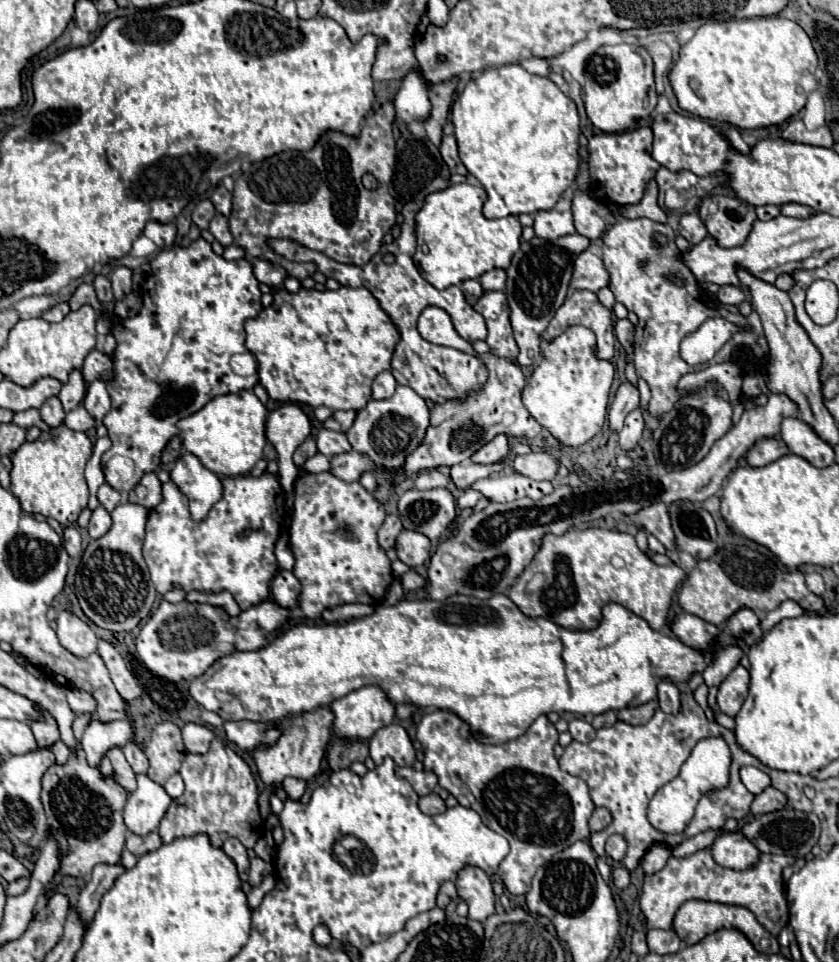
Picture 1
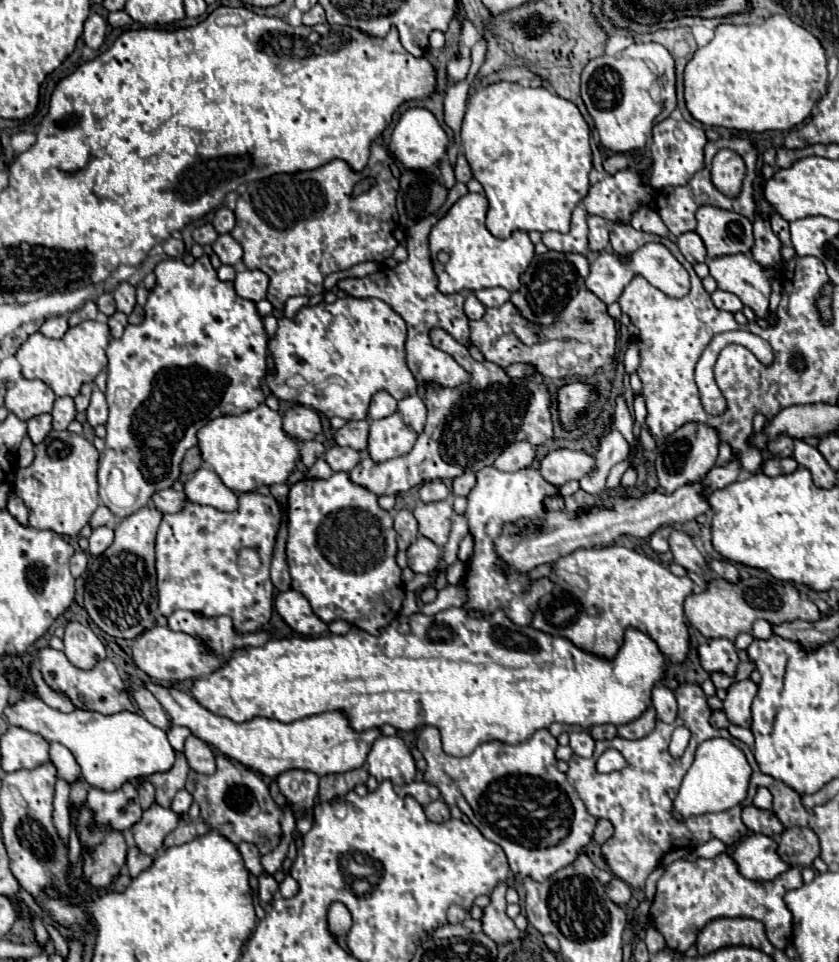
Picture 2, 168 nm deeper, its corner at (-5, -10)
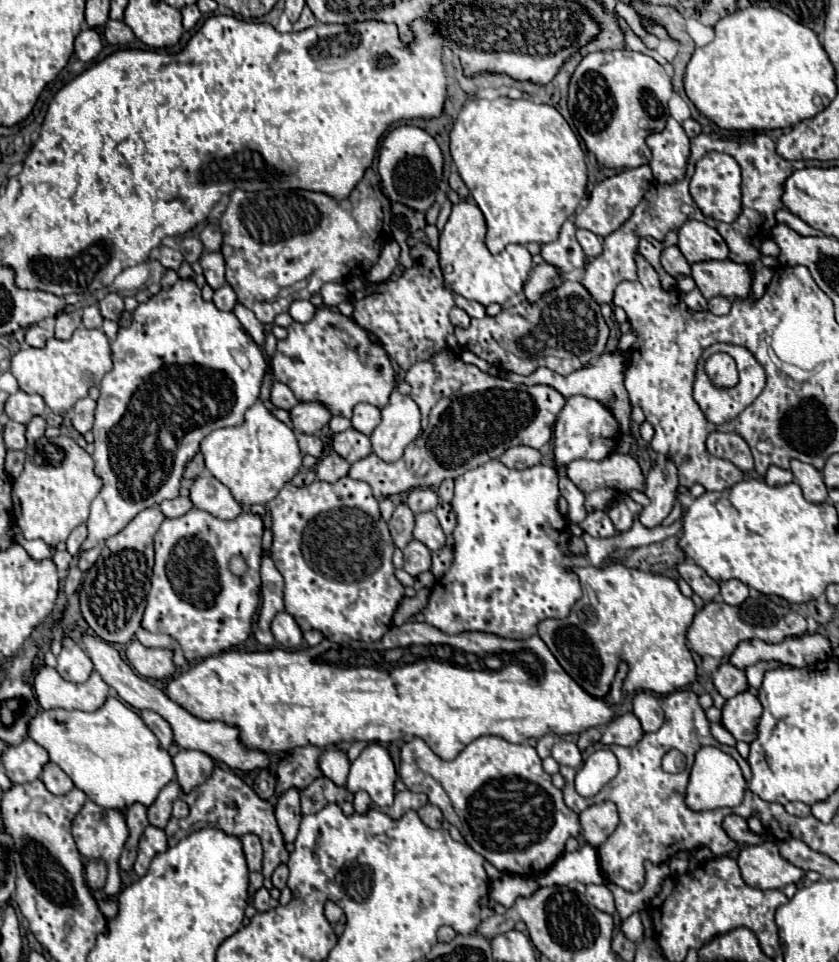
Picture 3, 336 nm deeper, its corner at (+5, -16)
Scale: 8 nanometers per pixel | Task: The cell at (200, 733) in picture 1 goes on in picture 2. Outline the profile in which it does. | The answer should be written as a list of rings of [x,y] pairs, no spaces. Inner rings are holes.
[[[188,736],[186,748],[184,748],[184,756],[186,756],[190,768],[196,770],[196,772],[212,774],[216,770],[212,748],[204,740],[200,740],[196,736]]]

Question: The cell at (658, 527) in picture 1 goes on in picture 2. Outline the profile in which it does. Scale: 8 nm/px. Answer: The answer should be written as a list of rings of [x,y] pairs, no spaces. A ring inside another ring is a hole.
[[[674,528],[668,538],[668,544],[670,544],[670,552],[674,556],[674,562],[678,562],[680,566],[684,566],[686,570],[696,572],[696,574],[702,574],[704,570],[708,572],[708,564],[706,564],[704,556],[696,550],[692,538],[686,532]]]

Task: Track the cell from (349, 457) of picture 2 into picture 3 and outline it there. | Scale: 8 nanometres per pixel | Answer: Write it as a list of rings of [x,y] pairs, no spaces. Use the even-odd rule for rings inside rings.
[[[336,452],[328,454],[326,458],[318,460],[318,464],[316,464],[316,474],[324,482],[336,482],[342,476],[346,476],[348,470],[350,470],[350,464],[342,456],[338,456]]]

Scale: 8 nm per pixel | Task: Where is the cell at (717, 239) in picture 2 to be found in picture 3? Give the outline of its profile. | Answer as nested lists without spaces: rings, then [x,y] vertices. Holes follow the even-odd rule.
[[[688,220],[678,230],[678,248],[688,264],[704,260],[726,260],[730,252],[724,238],[714,228],[698,220]]]

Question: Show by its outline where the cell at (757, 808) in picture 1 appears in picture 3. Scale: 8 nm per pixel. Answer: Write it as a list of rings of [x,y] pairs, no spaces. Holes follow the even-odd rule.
[[[732,814],[732,816],[726,816],[726,818],[722,820],[722,828],[726,830],[726,834],[728,834],[732,840],[736,840],[736,842],[740,842],[740,844],[746,844],[746,846],[762,844],[764,840],[774,840],[770,834],[766,834],[766,838],[756,836],[754,832],[748,830],[748,824],[746,824],[744,818],[734,816],[734,814]]]

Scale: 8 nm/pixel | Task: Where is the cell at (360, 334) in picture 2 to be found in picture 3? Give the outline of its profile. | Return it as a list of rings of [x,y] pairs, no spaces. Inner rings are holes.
[[[318,310],[314,318],[306,324],[292,322],[288,328],[288,336],[278,342],[276,354],[272,358],[272,372],[274,380],[284,382],[300,402],[324,402],[334,416],[352,418],[352,408],[358,402],[372,404],[376,408],[384,408],[388,404],[388,396],[394,390],[394,368],[380,344],[372,344],[368,340],[368,332],[360,328],[354,320],[340,312],[332,310]]]

